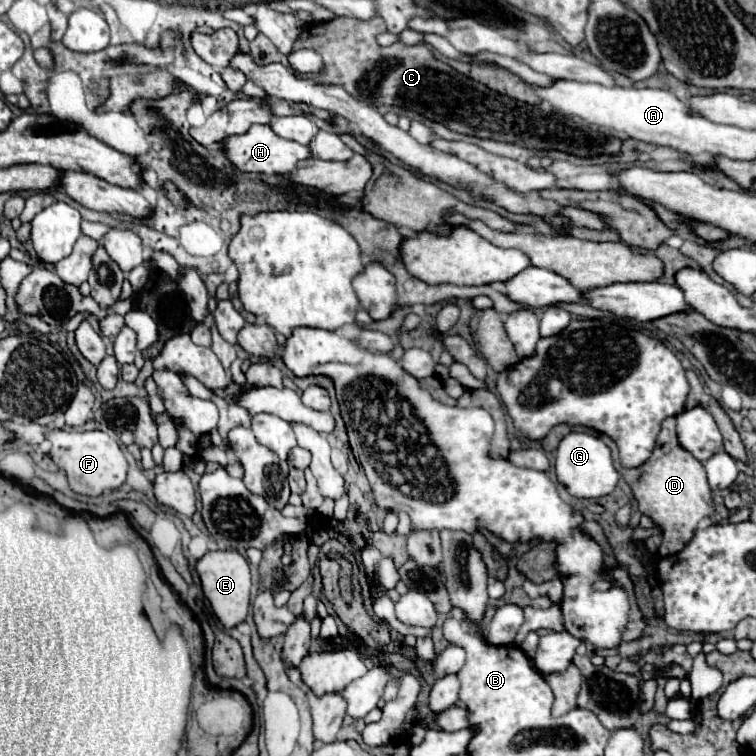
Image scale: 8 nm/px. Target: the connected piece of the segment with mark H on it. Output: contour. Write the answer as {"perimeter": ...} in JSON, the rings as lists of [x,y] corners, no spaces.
{"perimeter":[[[251,125],[247,133],[241,135],[231,135],[223,139],[223,151],[227,159],[235,165],[237,171],[243,173],[291,173],[297,167],[297,161],[309,157],[309,147],[307,145],[297,145],[295,141],[277,137],[269,125]]]}

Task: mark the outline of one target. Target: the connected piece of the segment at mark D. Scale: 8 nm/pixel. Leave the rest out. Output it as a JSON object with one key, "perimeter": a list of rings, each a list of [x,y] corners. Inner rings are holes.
{"perimeter":[[[669,417],[663,421],[653,457],[637,469],[625,469],[619,461],[615,443],[607,441],[607,445],[613,449],[615,469],[625,479],[625,483],[631,487],[633,497],[637,499],[639,511],[647,515],[649,519],[653,519],[663,531],[663,543],[661,543],[659,555],[667,557],[667,555],[679,553],[691,541],[697,529],[697,523],[703,517],[711,517],[715,513],[715,505],[713,505],[713,497],[711,497],[711,489],[707,483],[703,463],[691,457],[691,453],[687,453],[677,441],[675,417]]]}

